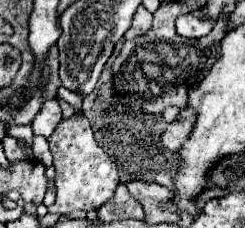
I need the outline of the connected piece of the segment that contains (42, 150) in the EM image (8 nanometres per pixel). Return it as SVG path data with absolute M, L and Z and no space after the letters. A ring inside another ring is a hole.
M34 135L31 148L33 151L33 156L37 161L41 162L46 167L52 165L53 157L46 138Z

